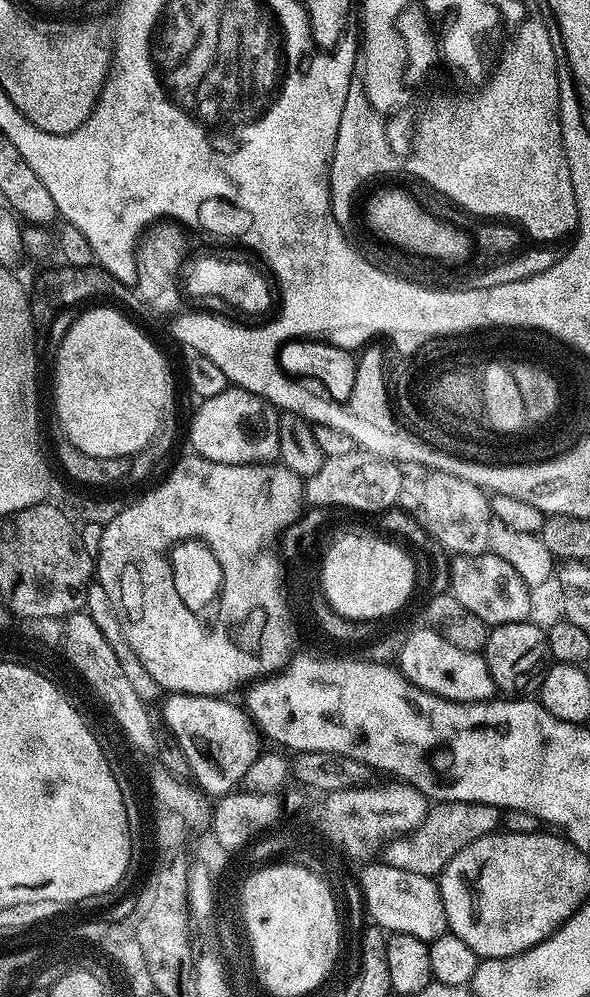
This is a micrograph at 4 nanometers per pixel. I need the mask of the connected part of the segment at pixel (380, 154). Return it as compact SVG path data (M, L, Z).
M353 68L353 74L356 84L350 84L346 106L342 106L342 122L338 122L338 138L328 169L328 189L336 220L348 220L348 196L352 196L352 188L356 188L360 176L396 167L393 142L396 138L396 108L388 108L388 112L384 112L384 108L364 108L364 76L360 76L360 68Z

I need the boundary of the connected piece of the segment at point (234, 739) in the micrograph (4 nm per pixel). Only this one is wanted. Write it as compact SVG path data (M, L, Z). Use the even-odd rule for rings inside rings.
M174 692L163 700L160 716L180 747L179 755L189 763L191 779L212 798L227 796L243 781L246 770L250 770L262 751L262 736L252 717L239 703L231 704L230 699L218 696Z

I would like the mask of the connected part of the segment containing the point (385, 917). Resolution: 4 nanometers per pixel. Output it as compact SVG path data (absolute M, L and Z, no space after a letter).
M371 862L358 872L359 895L364 896L364 904L372 915L371 923L391 934L414 934L431 942L448 931L446 906L442 906L440 885L431 876L410 874L410 870L398 870L383 862Z

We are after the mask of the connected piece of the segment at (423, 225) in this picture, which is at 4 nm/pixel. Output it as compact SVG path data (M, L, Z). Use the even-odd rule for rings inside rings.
M384 188L383 192L372 199L369 211L372 227L395 249L398 247L416 254L418 258L444 263L458 261L460 256L464 256L464 248L460 248L464 240L460 240L460 236L452 232L451 224L427 215L425 208L404 190Z

